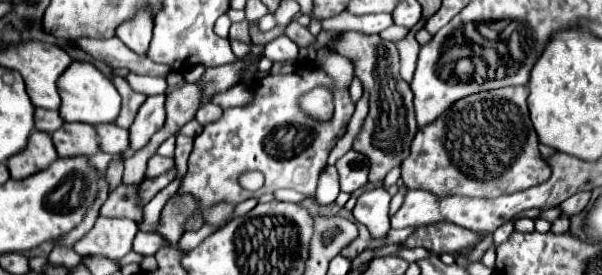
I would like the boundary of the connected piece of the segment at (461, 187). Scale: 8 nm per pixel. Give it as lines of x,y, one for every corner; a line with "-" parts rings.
509,86
489,92
477,92
455,102
441,118
419,128
411,154
401,162
401,180
407,188
423,188
433,194
463,194
491,198
495,194
519,192
535,184
545,182
551,176
551,168
541,158
537,148
537,134
527,110
527,86

